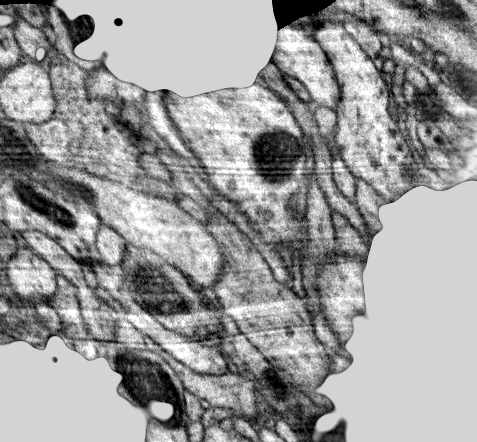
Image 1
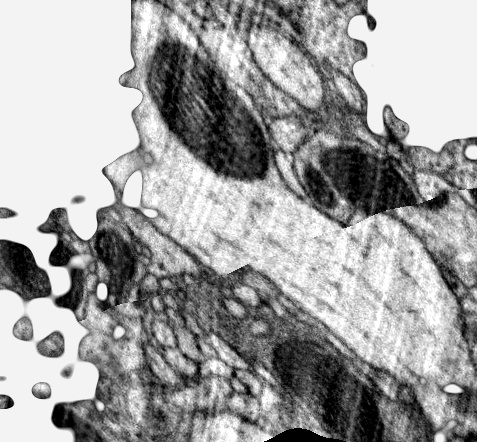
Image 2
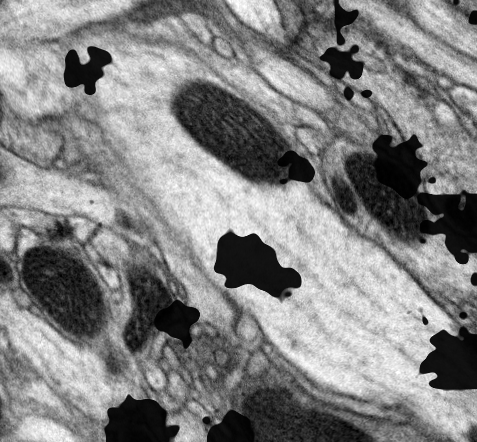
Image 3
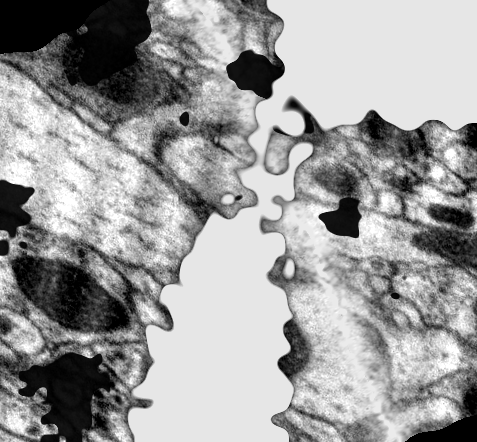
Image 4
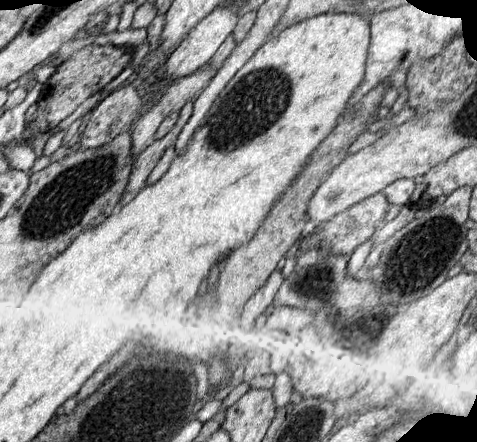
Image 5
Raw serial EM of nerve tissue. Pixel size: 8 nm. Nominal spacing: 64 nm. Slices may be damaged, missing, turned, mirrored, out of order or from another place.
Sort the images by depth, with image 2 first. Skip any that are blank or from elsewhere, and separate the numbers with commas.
2, 3, 5, 4, 1

